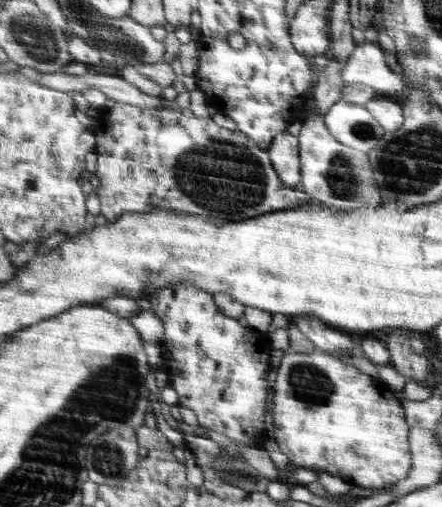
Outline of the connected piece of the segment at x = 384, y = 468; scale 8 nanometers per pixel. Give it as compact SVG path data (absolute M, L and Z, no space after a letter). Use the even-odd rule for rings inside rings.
M316 349L301 353L286 351L280 364L274 368L277 377L272 408L273 440L296 468L325 471L349 485L364 488L388 487L407 477L412 458L408 442L410 425L405 419L400 394L338 356Z

